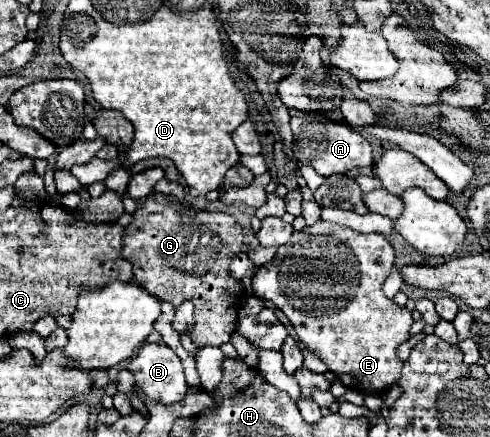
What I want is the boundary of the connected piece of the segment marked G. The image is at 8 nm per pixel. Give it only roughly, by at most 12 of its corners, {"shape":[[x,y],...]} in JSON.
{"shape":[[153,193],[125,227],[135,281],[237,329],[243,229]]}

